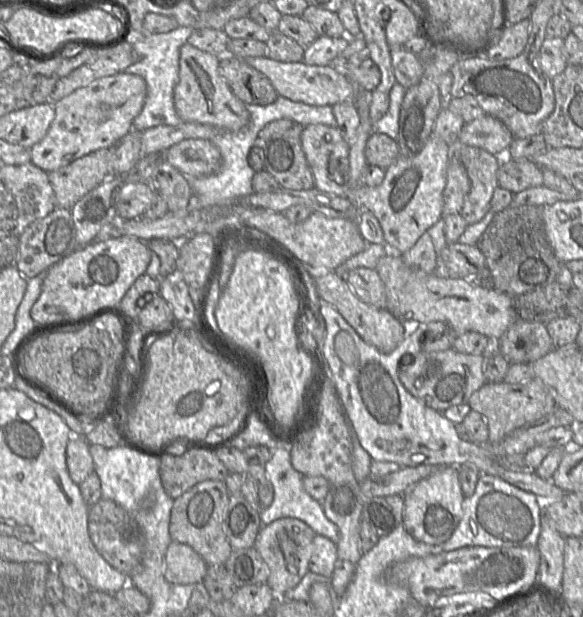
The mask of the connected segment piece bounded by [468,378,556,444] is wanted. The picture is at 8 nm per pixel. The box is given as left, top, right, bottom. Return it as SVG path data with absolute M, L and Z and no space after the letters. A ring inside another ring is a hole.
M536 378L516 384L486 382L471 395L468 404L484 417L489 430L489 444L500 442L514 430L546 416L556 407L547 387Z

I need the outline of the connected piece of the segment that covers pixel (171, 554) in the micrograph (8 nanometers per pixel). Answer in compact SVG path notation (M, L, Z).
M174 541L166 550L165 564L166 581L179 585L202 583L208 566L189 545Z

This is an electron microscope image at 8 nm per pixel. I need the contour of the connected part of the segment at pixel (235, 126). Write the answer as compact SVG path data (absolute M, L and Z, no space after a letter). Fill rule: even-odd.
M185 43L180 48L179 76L173 93L174 107L183 121L237 132L248 126L250 114L220 74L219 63L220 59L217 56Z

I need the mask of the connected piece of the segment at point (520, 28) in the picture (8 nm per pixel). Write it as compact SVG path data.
M524 19L516 24L507 24L500 41L487 53L491 60L505 60L518 57L525 49L530 32L530 20Z

